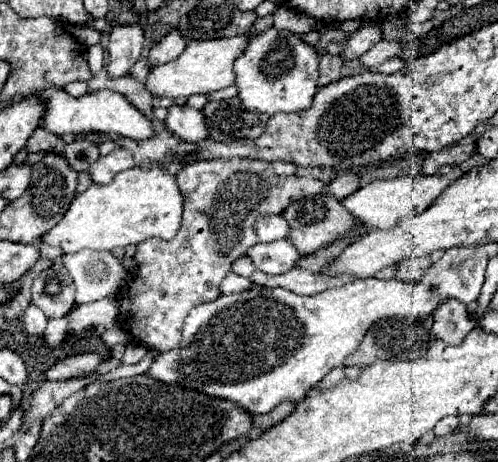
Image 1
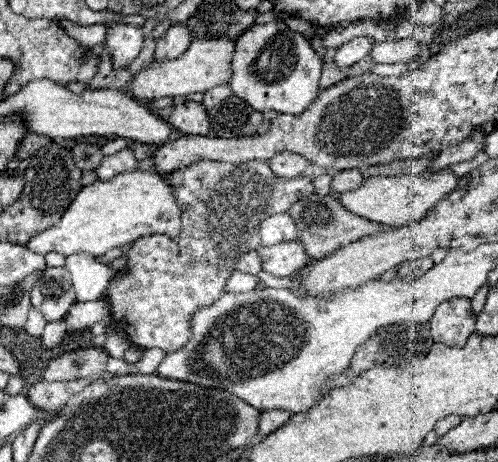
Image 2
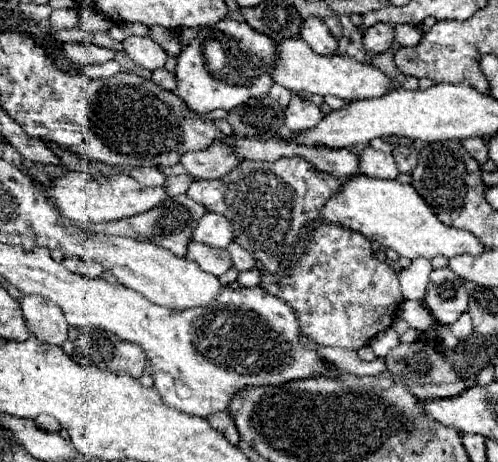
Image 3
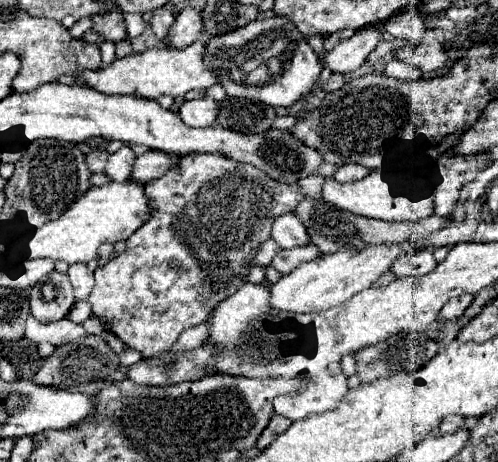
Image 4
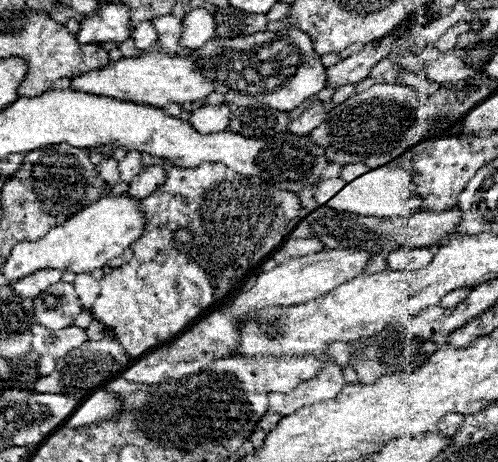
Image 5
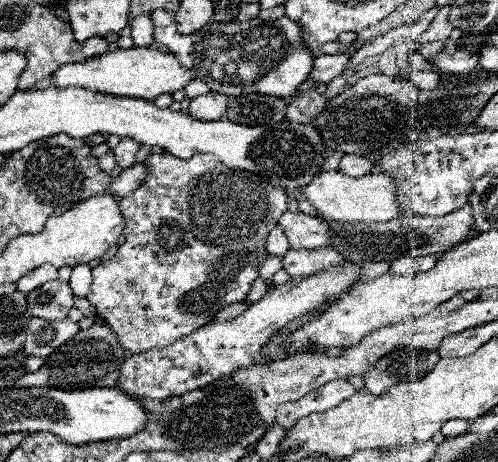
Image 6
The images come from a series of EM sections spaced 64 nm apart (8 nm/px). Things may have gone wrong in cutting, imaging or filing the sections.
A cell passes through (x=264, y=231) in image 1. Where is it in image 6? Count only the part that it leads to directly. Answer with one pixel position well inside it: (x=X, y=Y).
(x=303, y=232)

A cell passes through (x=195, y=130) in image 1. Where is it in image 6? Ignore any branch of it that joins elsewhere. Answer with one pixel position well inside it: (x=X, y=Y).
(x=213, y=107)

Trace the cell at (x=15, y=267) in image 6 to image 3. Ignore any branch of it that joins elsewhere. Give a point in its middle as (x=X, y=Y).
(x=389, y=213)

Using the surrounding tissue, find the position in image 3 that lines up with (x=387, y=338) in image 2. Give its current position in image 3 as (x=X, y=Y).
(x=110, y=338)

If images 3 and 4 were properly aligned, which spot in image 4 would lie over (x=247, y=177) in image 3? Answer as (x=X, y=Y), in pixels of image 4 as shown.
(x=250, y=177)

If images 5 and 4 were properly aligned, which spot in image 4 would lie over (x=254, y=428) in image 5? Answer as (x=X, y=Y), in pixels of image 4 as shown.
(x=260, y=436)

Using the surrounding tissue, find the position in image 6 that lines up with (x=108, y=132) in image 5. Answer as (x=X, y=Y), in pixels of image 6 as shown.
(x=102, y=124)

